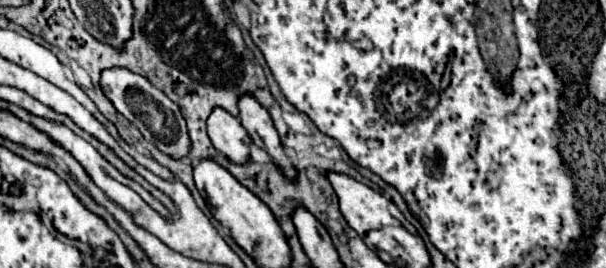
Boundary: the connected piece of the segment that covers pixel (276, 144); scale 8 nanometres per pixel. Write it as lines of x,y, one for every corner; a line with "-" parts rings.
252,97
240,99
238,107
240,107
242,127
248,131
254,145
264,149
288,179
296,179
298,171
292,165
290,157
286,155
286,151
282,147
282,141
278,137
278,131
272,123
268,111
264,107
260,107
260,103
256,103
256,99
252,99

